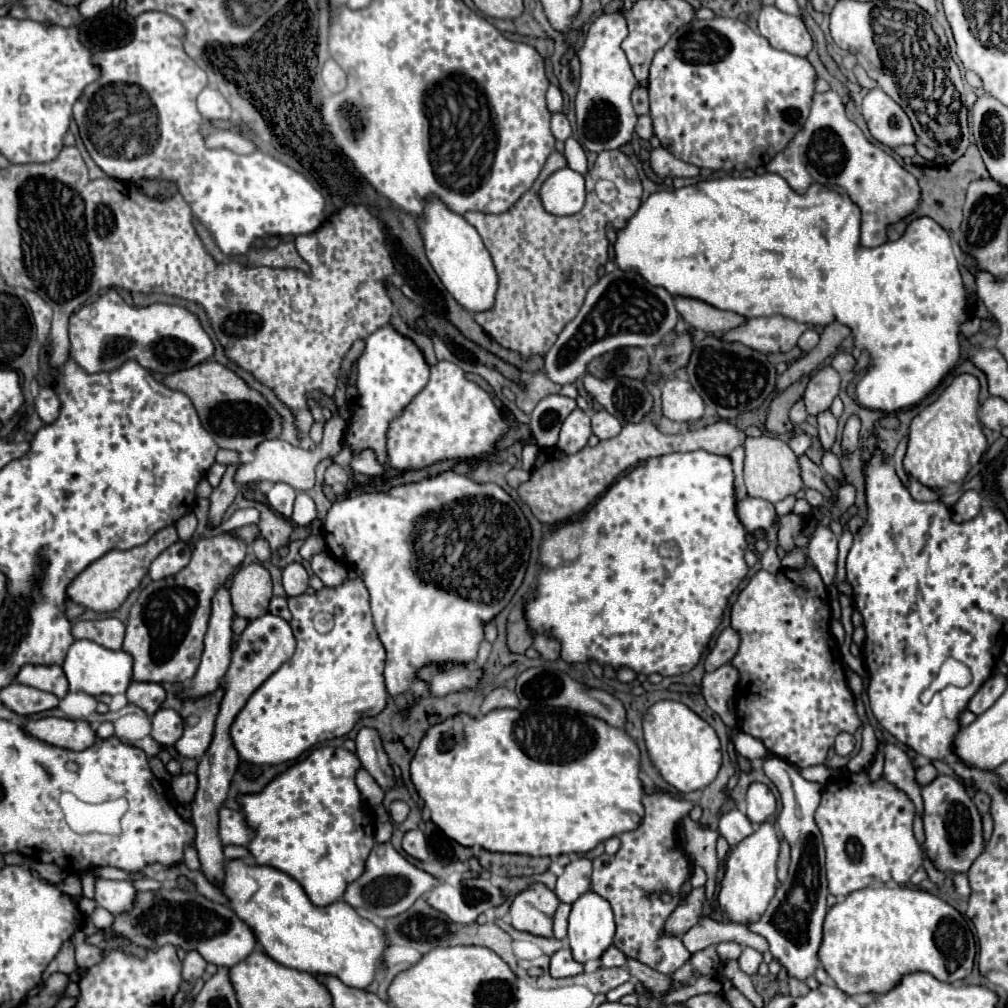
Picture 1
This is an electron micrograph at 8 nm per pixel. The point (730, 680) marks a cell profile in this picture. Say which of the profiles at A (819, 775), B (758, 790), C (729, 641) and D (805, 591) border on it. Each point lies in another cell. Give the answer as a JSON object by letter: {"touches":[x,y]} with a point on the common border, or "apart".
{"A":"apart","B":"apart","C":{"touches":[717,667]},"D":{"touches":[738,678]}}

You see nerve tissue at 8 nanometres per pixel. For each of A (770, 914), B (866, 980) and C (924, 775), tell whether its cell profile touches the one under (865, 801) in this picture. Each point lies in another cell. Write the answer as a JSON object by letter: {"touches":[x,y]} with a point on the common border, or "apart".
{"A":{"touches":[822,840]},"B":{"touches":[864,887]},"C":"apart"}

